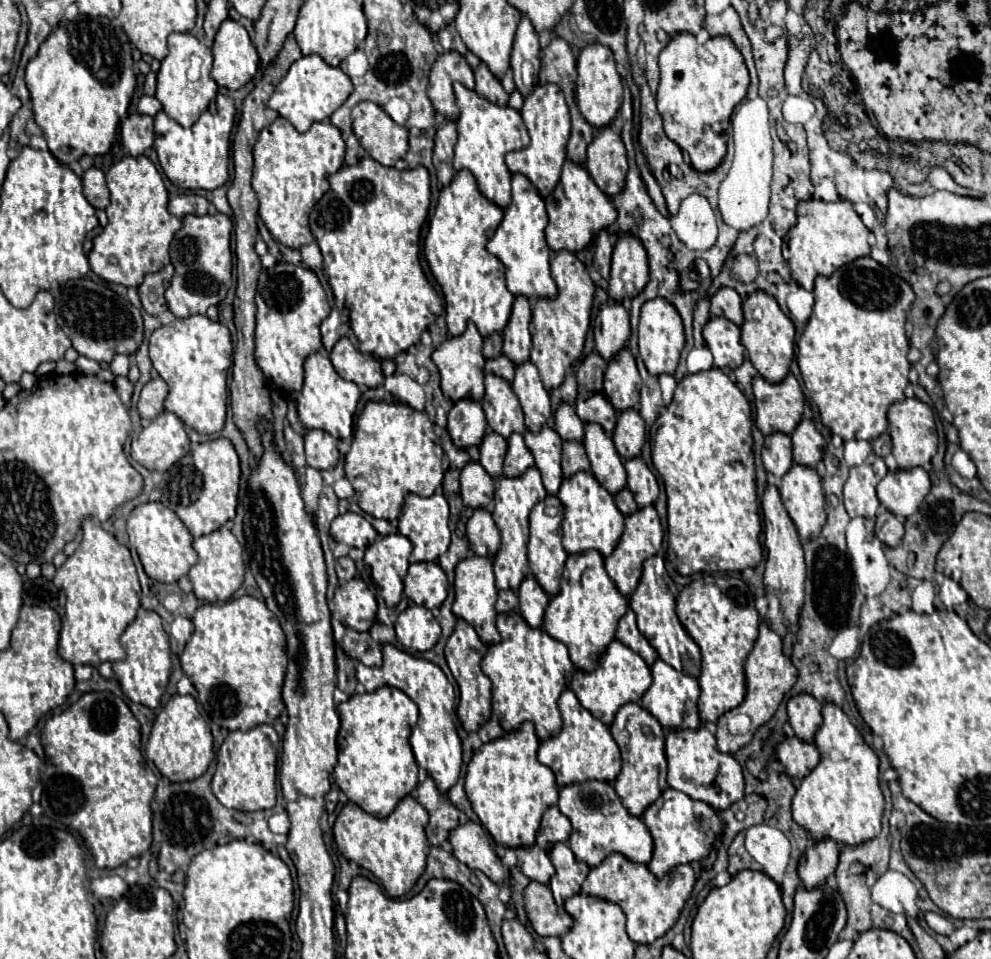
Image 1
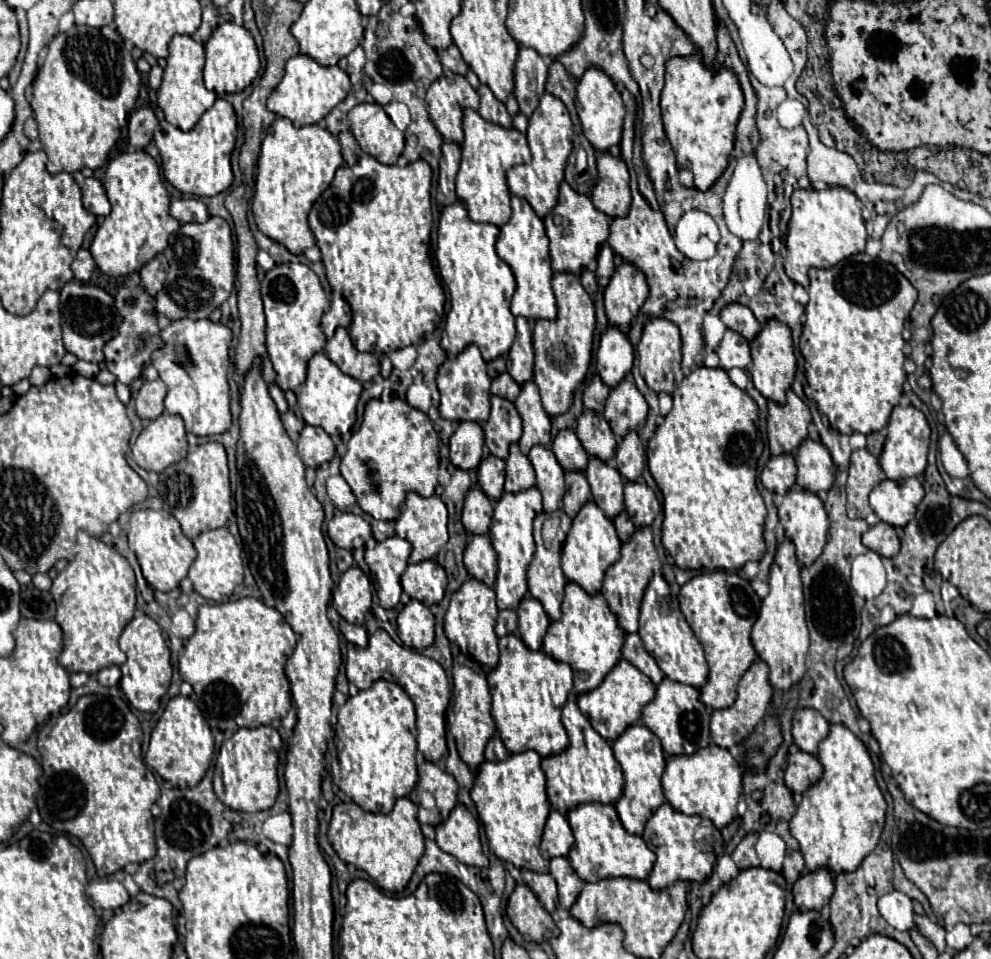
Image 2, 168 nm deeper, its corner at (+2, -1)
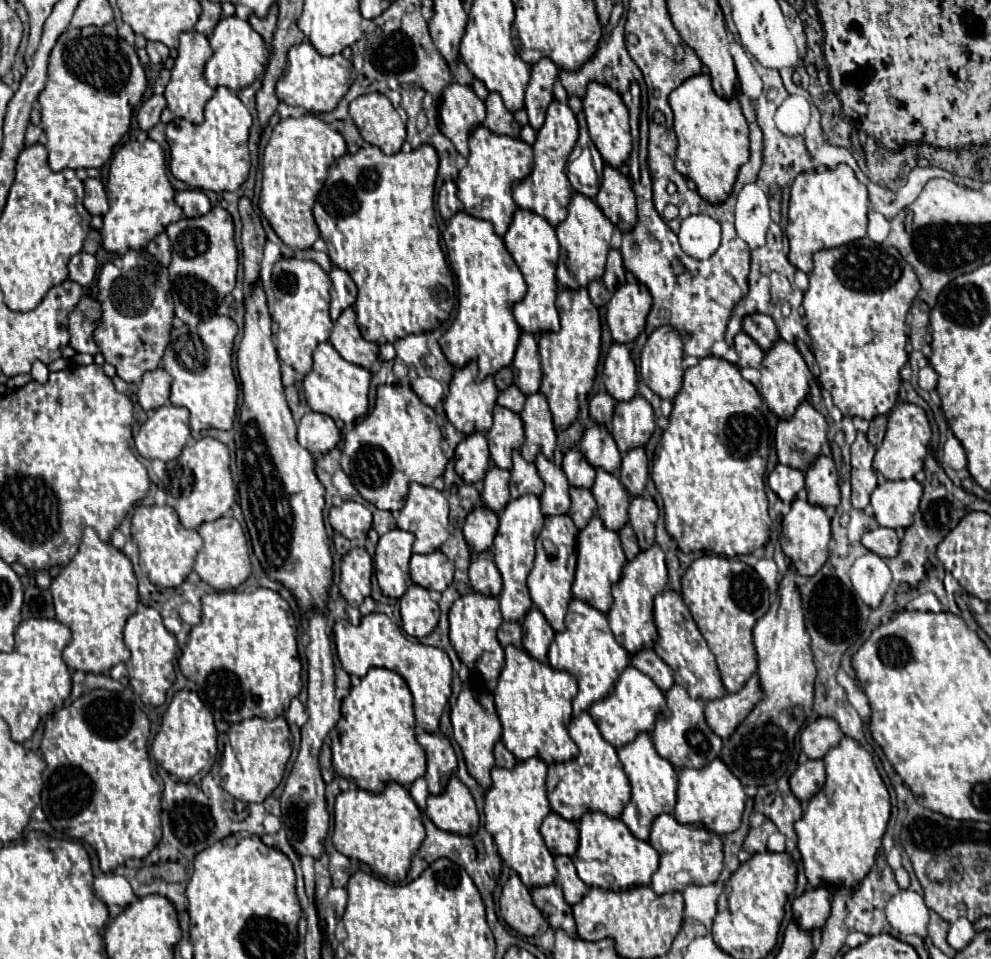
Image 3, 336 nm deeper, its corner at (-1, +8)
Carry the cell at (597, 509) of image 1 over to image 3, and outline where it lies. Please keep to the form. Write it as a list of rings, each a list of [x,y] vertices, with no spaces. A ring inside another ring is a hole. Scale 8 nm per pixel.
[[[592,517],[586,529],[578,533],[578,565],[576,565],[576,579],[572,585],[572,595],[594,609],[608,615],[612,607],[612,585],[620,581],[620,573],[626,565],[626,557],[620,545],[620,537],[616,531],[610,531],[602,525],[598,517]]]

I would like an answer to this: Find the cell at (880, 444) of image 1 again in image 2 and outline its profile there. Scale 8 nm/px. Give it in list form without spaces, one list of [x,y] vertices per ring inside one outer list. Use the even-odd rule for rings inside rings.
[[[873,432],[873,434],[867,436],[867,450],[873,456],[879,456],[881,454],[883,444],[885,444],[885,432]]]

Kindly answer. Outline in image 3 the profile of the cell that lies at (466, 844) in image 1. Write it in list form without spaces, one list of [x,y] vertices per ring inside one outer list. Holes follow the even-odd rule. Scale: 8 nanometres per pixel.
[[[452,775],[440,795],[428,795],[426,815],[438,829],[472,835],[478,829],[478,809],[468,787]]]

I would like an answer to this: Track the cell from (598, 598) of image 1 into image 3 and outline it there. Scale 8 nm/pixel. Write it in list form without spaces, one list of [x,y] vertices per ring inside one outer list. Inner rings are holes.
[[[572,601],[566,613],[566,629],[556,633],[554,643],[550,645],[548,665],[552,669],[568,671],[578,683],[578,695],[572,701],[572,717],[588,711],[592,701],[600,701],[604,693],[612,693],[612,685],[616,685],[616,677],[630,665],[628,653],[616,643],[608,619],[598,609],[590,607],[584,601]]]

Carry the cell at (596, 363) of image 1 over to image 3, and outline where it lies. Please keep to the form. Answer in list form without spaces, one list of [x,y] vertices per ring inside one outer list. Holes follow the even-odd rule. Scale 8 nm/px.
[[[600,391],[590,399],[590,417],[598,425],[612,425],[612,413],[614,413],[616,401],[606,393]]]

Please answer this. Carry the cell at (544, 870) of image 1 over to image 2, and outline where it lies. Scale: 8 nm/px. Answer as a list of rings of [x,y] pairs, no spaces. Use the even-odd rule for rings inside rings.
[[[521,870],[521,878],[525,884],[537,894],[537,898],[543,902],[543,906],[553,912],[557,902],[557,886],[549,872],[533,872],[533,870]]]

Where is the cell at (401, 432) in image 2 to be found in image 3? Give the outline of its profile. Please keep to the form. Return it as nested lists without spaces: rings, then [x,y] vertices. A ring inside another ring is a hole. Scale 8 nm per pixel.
[[[380,385],[374,411],[368,413],[360,425],[356,425],[352,431],[346,433],[340,465],[342,465],[344,473],[350,477],[352,485],[358,489],[358,493],[366,501],[370,501],[378,509],[398,511],[406,503],[408,485],[412,481],[416,481],[420,485],[432,485],[432,481],[444,473],[448,459],[444,457],[440,443],[442,443],[442,433],[436,423],[436,413],[432,407],[424,405],[418,399],[418,395],[412,391],[412,387],[408,387],[408,385],[396,385],[396,387]]]

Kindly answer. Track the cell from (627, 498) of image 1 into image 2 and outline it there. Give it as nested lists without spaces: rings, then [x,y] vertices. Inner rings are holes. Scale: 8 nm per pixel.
[[[623,510],[621,514],[617,514],[617,516],[613,518],[613,524],[615,524],[615,528],[617,528],[617,534],[619,534],[621,542],[627,542],[629,536],[635,532],[635,526],[633,526],[627,510]]]

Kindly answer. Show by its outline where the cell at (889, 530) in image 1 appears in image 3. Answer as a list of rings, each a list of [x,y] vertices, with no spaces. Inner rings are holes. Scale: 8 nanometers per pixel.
[[[878,527],[878,529],[874,529],[874,531],[864,533],[862,545],[864,545],[868,551],[880,555],[880,557],[896,557],[896,555],[898,555],[898,545],[900,545],[900,541],[898,541],[898,535],[896,535],[894,529]]]

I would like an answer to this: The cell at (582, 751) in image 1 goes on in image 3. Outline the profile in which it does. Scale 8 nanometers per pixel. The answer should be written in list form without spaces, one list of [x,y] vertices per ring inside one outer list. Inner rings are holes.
[[[588,713],[572,719],[570,737],[578,745],[580,753],[576,759],[566,763],[548,765],[548,801],[554,813],[568,821],[580,821],[588,811],[600,811],[606,817],[618,819],[622,809],[630,801],[630,783],[626,781],[626,773],[616,755],[616,749],[600,735],[596,723]]]

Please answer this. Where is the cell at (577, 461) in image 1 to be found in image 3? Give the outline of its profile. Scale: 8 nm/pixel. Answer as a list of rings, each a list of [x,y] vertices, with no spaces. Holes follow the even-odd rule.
[[[576,487],[570,489],[570,499],[572,499],[570,517],[578,529],[584,529],[584,525],[588,525],[588,521],[596,515],[596,501],[588,489]]]

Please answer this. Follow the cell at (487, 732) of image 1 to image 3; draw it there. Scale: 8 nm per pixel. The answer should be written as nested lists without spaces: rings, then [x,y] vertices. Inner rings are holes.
[[[498,743],[498,745],[494,747],[494,757],[496,757],[496,765],[500,765],[500,767],[504,767],[504,769],[512,769],[512,765],[516,765],[514,755],[512,755],[502,743]]]

